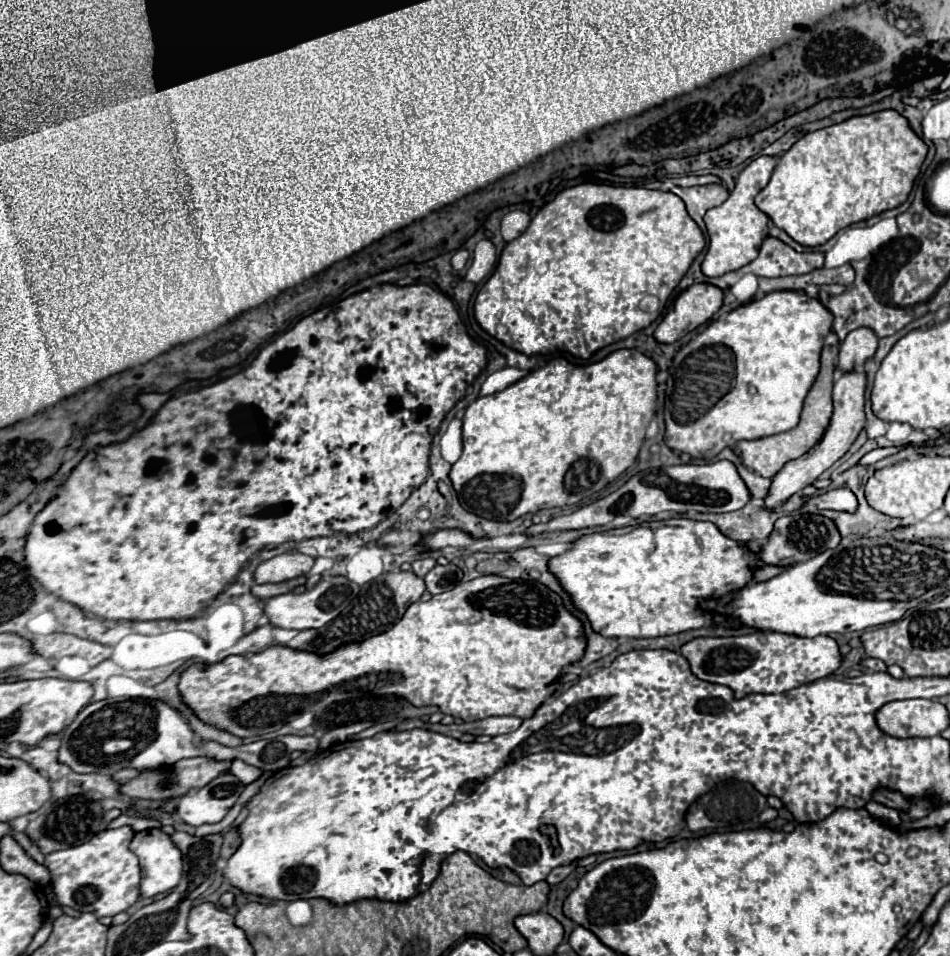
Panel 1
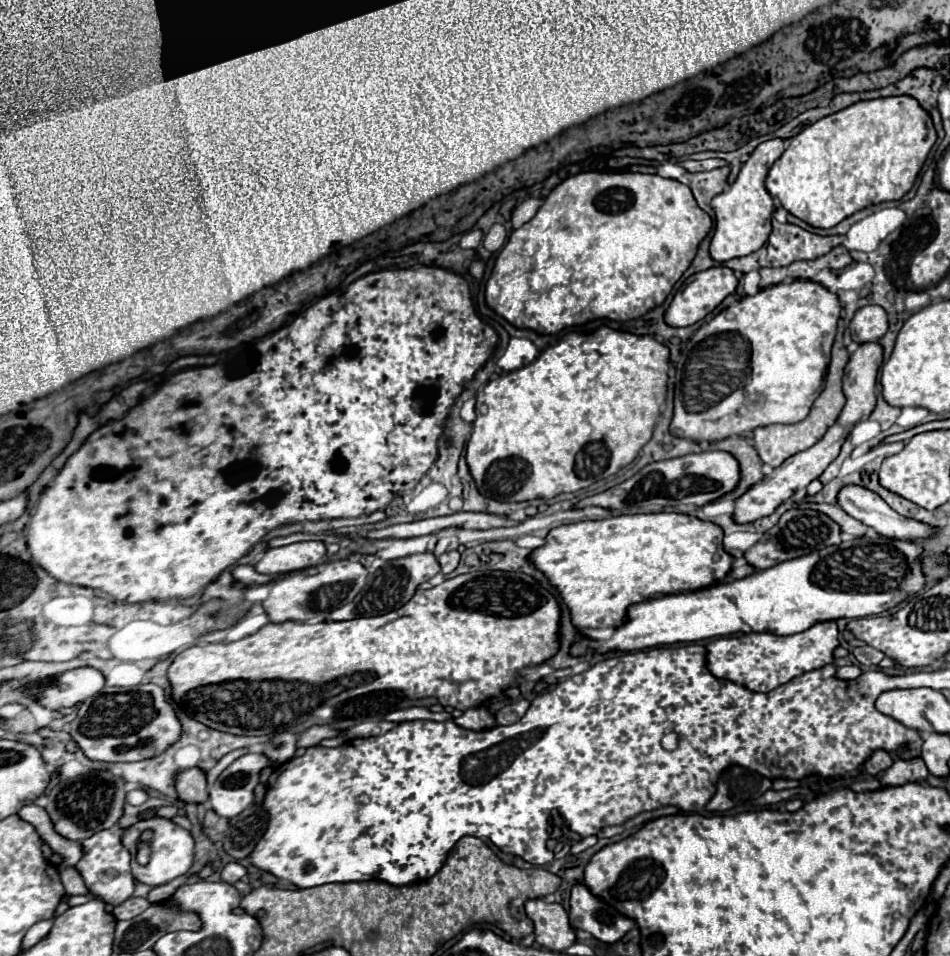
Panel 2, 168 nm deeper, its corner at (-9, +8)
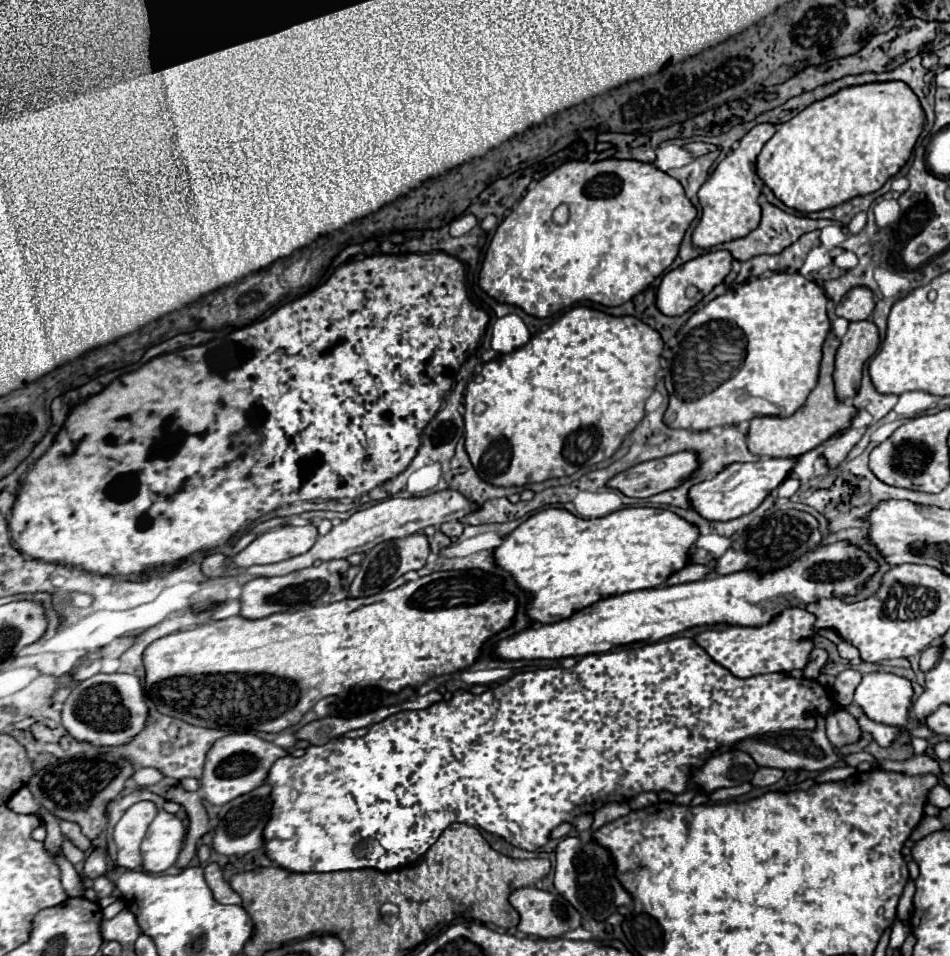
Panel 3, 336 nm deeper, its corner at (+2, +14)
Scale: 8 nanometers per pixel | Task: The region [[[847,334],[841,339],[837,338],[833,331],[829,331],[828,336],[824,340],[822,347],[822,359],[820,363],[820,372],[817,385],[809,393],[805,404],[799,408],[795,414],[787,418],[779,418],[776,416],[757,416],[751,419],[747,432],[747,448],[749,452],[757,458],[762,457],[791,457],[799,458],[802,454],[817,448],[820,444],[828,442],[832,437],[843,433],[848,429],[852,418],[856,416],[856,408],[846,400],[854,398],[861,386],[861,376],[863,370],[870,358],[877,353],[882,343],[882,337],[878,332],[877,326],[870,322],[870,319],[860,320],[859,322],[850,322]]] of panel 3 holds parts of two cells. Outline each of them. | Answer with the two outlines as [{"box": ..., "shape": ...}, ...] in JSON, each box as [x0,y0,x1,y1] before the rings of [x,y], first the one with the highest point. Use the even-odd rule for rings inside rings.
[{"box":[833,319,882,402],"shape":[[[870,319],[850,322],[848,327],[847,334],[840,339],[833,371],[834,390],[841,402],[855,397],[864,367],[882,343],[878,328]]]},{"box":[747,331,856,458],"shape":[[[829,331],[822,347],[822,359],[817,385],[809,393],[805,404],[795,414],[787,418],[776,416],[757,416],[751,419],[747,432],[747,448],[757,458],[791,457],[799,458],[802,454],[828,442],[832,437],[848,429],[852,418],[856,416],[856,408],[849,403],[838,401],[833,383],[834,361],[841,345],[833,331]]]}]

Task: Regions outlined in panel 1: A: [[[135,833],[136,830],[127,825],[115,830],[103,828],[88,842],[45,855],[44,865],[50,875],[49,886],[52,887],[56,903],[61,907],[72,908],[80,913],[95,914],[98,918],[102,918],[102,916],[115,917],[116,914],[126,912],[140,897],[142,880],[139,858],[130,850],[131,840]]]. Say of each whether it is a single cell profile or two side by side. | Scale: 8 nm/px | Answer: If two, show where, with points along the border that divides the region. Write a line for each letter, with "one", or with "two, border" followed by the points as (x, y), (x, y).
A: one

